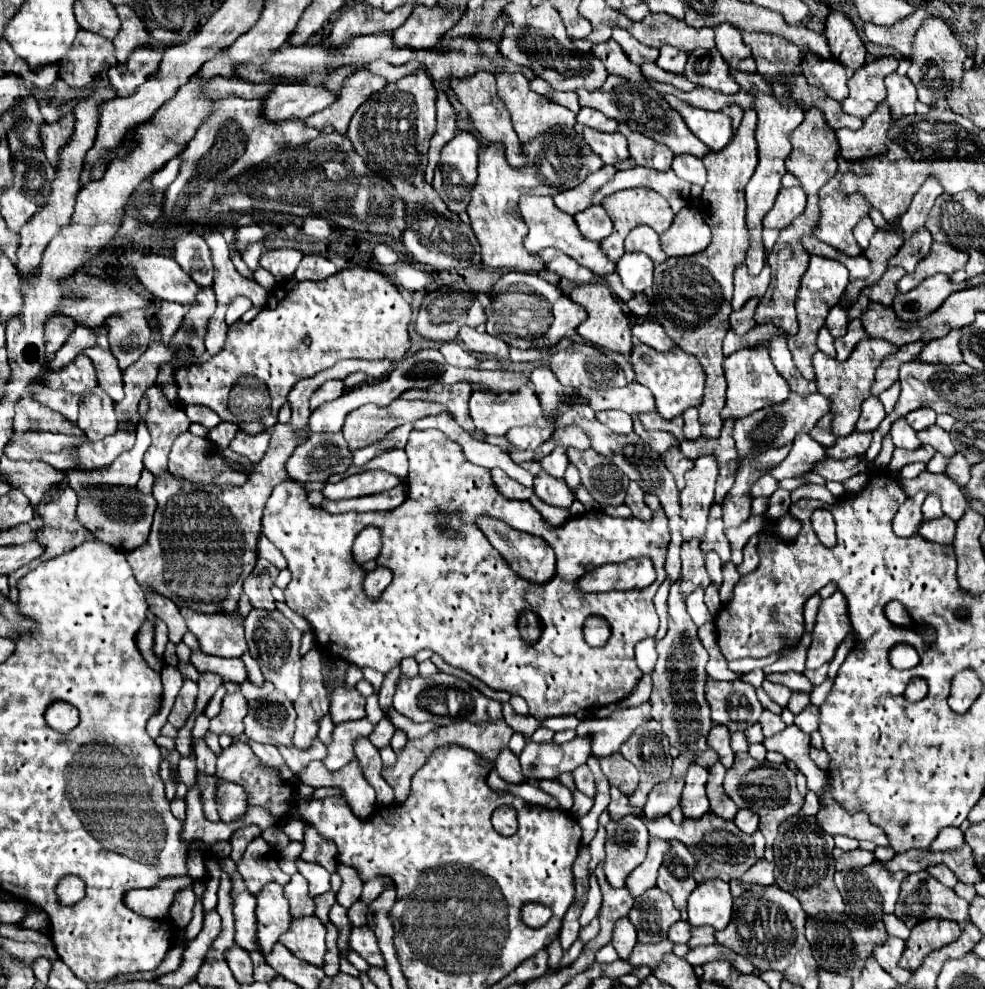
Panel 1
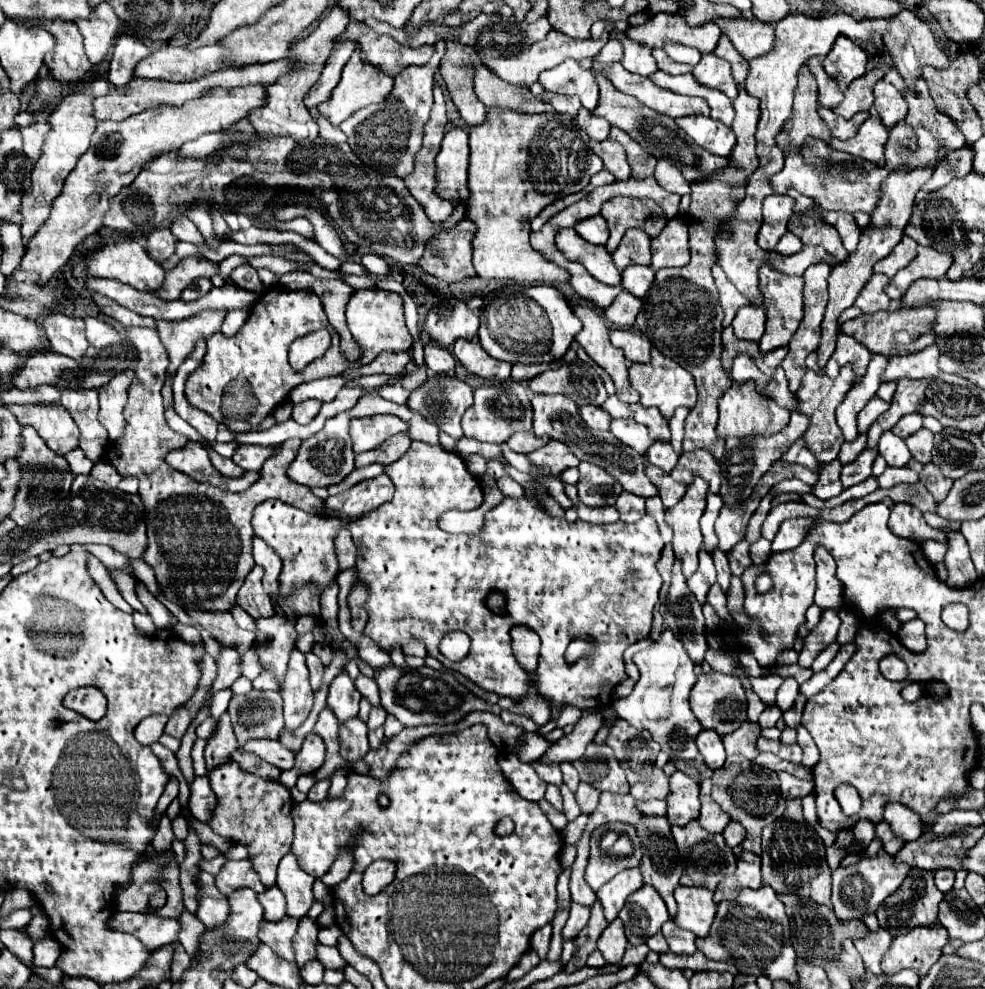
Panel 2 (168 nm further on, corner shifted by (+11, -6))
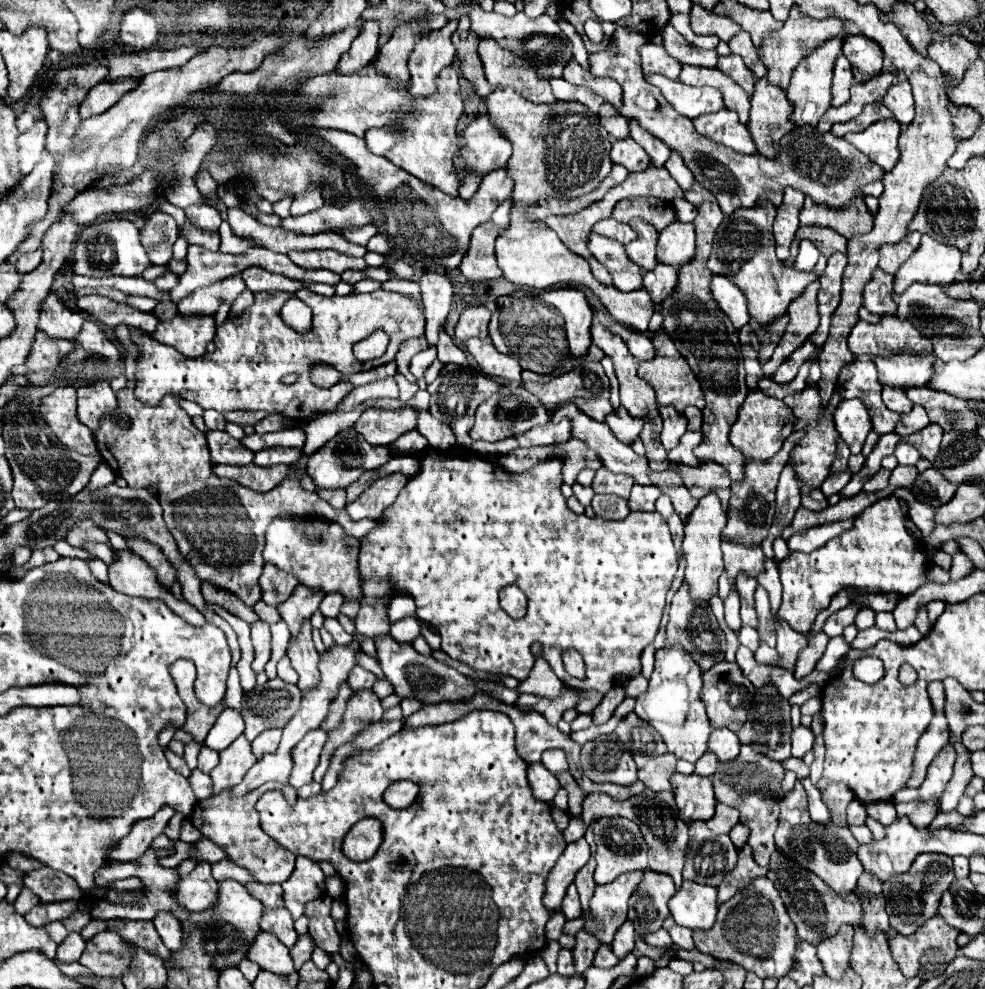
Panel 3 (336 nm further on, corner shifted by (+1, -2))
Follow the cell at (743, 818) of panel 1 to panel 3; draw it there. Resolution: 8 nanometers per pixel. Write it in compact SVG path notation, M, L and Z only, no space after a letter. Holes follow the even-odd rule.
M737 824L737 826L729 832L729 836L731 836L731 842L735 844L735 848L737 848L737 850L741 850L741 848L745 846L747 838L749 838L749 828L747 828L747 826L743 826L743 824Z

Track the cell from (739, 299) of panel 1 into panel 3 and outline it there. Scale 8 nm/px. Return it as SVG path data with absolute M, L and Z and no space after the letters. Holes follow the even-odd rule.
M713 276L711 280L711 294L715 296L715 302L719 304L719 310L729 316L733 326L739 330L749 322L747 316L747 300L743 292L733 284L727 276Z

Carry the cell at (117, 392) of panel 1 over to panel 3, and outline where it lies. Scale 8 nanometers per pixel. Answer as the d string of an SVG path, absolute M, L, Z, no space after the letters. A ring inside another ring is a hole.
M49 292L47 300L43 300L43 312L39 314L39 330L47 332L49 336L73 340L81 330L83 322L85 318L61 306L59 298L53 292Z

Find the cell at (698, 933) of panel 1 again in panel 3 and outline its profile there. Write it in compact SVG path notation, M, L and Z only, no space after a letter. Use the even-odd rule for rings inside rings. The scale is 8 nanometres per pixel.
M671 916L663 922L663 928L669 932L669 936L671 936L671 940L673 940L675 946L679 946L679 948L683 948L683 950L693 950L693 948L695 948L693 938L691 938L691 932L693 932L693 930L683 928L683 926L677 926Z

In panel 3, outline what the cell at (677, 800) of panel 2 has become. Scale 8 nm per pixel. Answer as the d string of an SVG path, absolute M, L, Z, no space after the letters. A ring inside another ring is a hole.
M673 774L671 786L675 794L675 802L679 808L679 818L683 822L695 822L695 820L711 820L715 814L715 796L713 796L713 784L709 778L691 774Z

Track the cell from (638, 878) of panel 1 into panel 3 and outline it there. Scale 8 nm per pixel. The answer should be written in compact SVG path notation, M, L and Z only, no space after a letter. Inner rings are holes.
M627 872L609 884L597 886L591 898L591 914L583 930L599 936L599 944L611 944L617 928L627 920L627 902L641 882L643 872Z

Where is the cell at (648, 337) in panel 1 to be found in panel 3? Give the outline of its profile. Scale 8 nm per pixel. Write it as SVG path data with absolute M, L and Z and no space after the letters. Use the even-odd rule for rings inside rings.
M609 322L607 328L613 332L613 334L619 334L623 338L623 342L627 344L627 348L631 350L631 354L637 358L637 360L651 360L655 356L655 348L653 348L653 342L651 338L647 338L643 332L635 332L627 326L621 326L619 322Z

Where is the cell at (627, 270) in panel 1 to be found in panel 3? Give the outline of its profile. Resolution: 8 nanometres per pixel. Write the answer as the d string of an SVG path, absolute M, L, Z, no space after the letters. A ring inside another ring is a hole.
M657 264L651 272L645 274L643 286L651 294L653 304L659 306L671 292L675 292L675 280L677 280L679 268L671 268L669 264Z

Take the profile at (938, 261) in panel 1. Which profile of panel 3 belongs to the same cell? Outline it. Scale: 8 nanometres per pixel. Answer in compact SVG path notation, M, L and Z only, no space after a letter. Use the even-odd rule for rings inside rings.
M923 236L915 256L895 272L895 294L903 294L913 282L951 284L961 270L961 252L955 246L945 246L931 236Z

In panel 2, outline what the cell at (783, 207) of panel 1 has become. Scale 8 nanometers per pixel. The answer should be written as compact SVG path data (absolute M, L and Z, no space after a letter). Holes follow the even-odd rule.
M767 196L763 202L763 226L757 234L757 244L765 252L773 250L779 238L787 232L789 218L793 214L793 200L789 196Z

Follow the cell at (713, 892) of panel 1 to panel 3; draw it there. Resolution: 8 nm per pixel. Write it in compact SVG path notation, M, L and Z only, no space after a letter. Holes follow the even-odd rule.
M685 880L681 890L669 900L669 910L675 924L691 930L709 930L717 916L717 888Z

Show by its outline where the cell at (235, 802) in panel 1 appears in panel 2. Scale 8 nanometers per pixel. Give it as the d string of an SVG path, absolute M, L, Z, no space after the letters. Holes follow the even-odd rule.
M201 776L195 778L191 784L191 796L189 796L189 812L193 818L207 822L213 814L213 808L217 806L217 796L213 796L213 790L209 786L209 778Z

